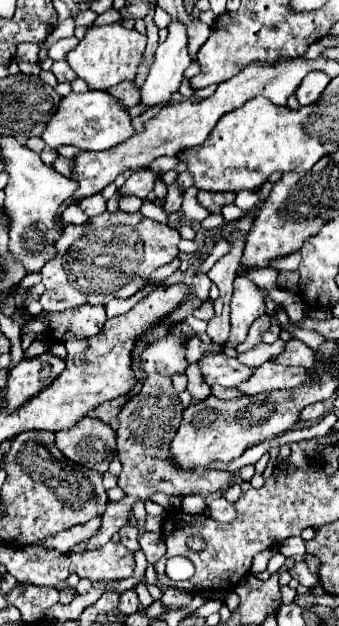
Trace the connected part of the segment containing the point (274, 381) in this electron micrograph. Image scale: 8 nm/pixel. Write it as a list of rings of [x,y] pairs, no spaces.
[[[268,361],[256,367],[252,375],[248,377],[248,381],[236,385],[236,389],[244,391],[244,395],[256,395],[262,391],[272,391],[272,389],[292,389],[294,385],[300,385],[308,377],[310,375],[306,375],[304,367],[286,369],[284,365]]]

